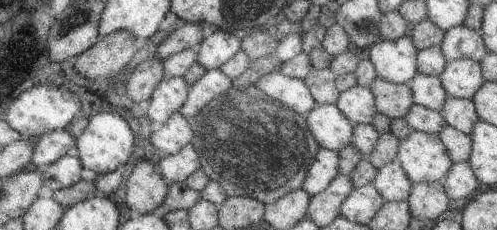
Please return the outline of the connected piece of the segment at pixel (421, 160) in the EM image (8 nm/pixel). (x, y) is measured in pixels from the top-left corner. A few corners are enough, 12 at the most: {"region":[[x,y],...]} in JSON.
{"region":[[415,130],[394,159],[413,184],[452,164],[437,134]]}

